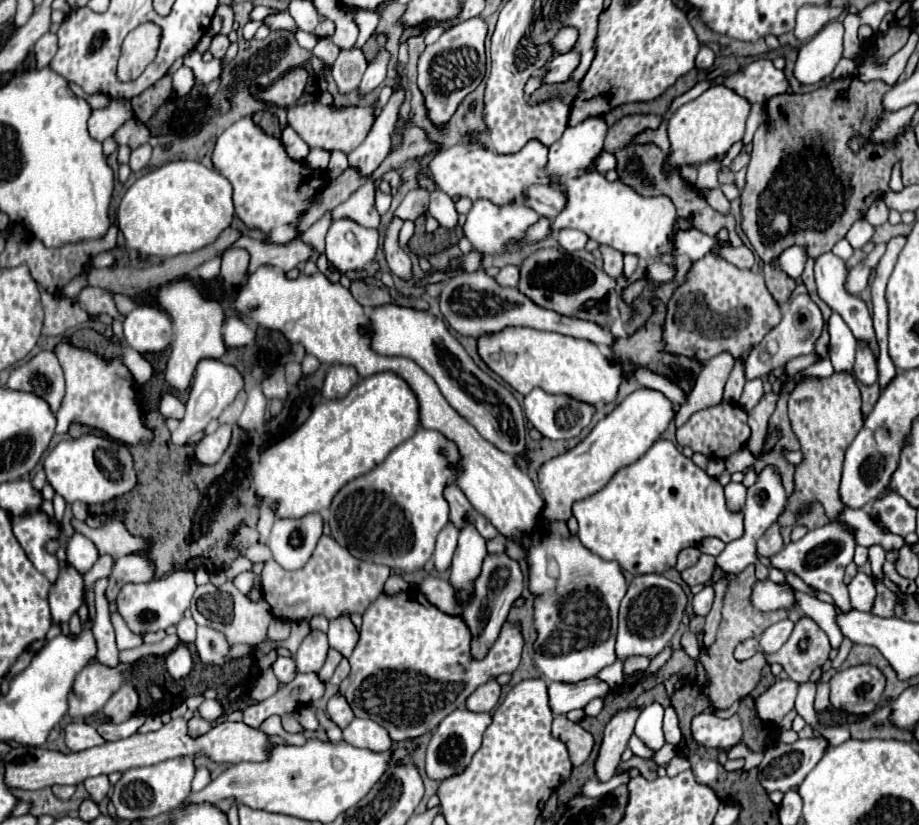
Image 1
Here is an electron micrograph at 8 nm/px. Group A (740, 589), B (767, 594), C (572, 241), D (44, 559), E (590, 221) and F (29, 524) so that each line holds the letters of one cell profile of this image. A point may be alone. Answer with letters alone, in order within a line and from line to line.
A
B
C
D F
E

